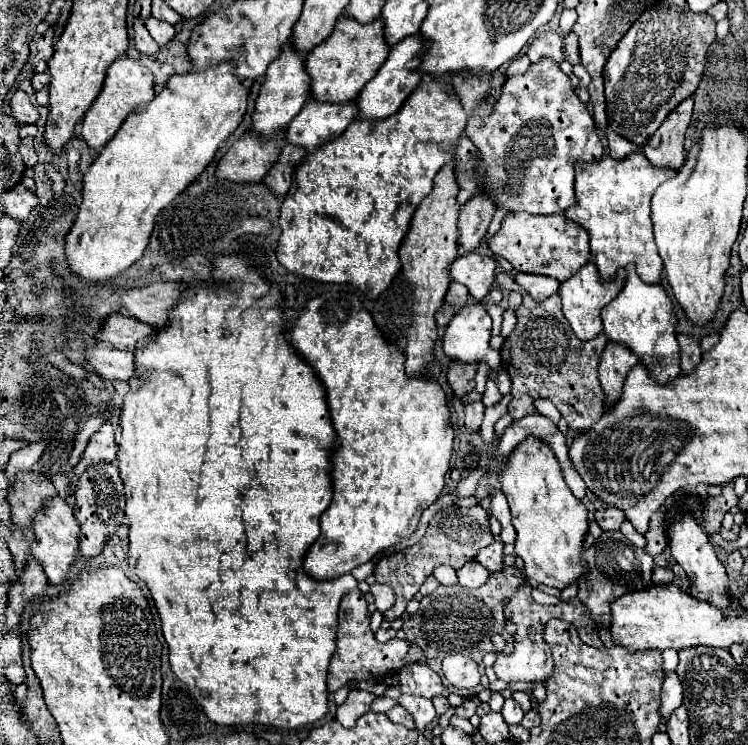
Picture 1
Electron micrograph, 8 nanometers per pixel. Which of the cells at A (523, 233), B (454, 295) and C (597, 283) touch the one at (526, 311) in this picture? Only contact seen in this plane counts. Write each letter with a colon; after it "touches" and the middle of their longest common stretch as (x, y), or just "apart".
A: touches (540, 274)
B: apart
C: touches (569, 322)

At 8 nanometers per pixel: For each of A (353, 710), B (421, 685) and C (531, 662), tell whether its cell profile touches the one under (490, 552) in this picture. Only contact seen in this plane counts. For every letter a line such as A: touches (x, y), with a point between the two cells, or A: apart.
A: apart
B: apart
C: apart

